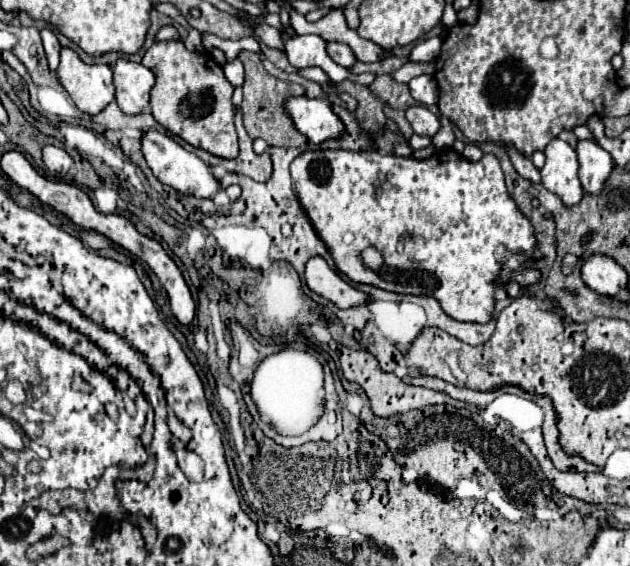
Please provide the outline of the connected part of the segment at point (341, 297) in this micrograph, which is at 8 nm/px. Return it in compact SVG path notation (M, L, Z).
M313 256L305 266L305 284L315 294L331 300L339 308L357 308L371 302L371 296L353 288L335 270L327 266L321 256Z

